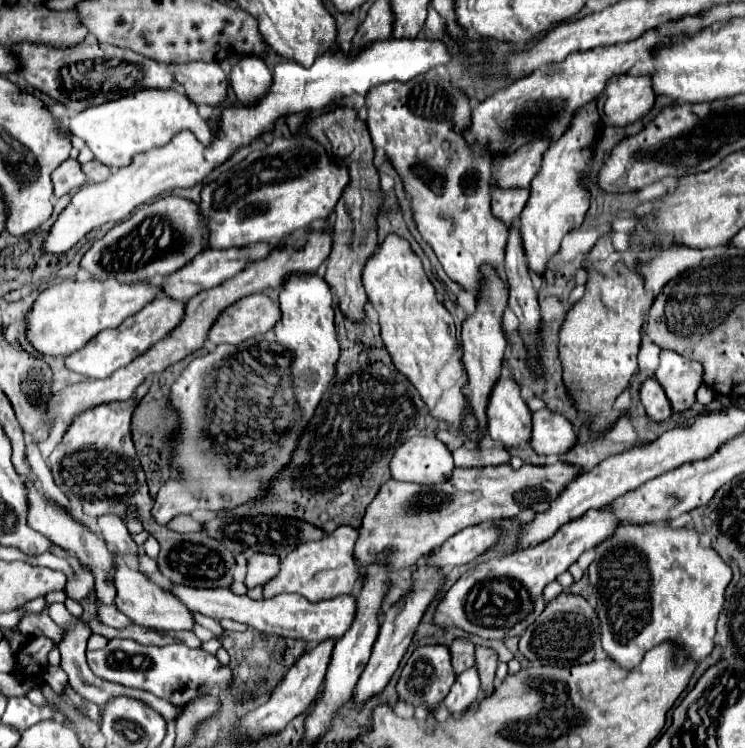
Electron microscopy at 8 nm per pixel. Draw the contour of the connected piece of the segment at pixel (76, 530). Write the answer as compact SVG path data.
M25 480L27 486L27 502L29 502L29 514L27 514L27 524L41 532L45 538L49 538L53 544L61 546L63 550L75 554L79 558L81 564L85 564L89 568L89 572L95 578L95 592L97 598L103 604L113 604L115 598L115 584L113 584L113 576L115 576L115 554L107 548L105 540L99 538L97 534L93 534L89 528L85 528L83 524L79 524L77 520L71 518L71 514L55 504L51 504L49 500L43 498L43 494L35 488L33 480Z

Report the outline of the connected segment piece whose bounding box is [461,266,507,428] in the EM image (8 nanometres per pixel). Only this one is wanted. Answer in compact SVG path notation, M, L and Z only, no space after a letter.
M483 266L483 286L481 286L481 298L477 302L477 310L473 316L469 316L463 322L463 364L469 374L467 386L463 386L463 394L467 394L467 406L473 412L473 416L479 420L479 426L485 426L485 408L487 408L487 398L491 394L491 388L495 386L495 380L499 378L501 372L501 362L505 358L505 348L507 340L501 330L501 318L503 310L507 306L507 284L491 266Z

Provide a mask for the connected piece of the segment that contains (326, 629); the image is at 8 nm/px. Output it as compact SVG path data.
M173 586L171 592L191 610L205 614L213 620L235 620L243 622L249 628L255 628L265 634L277 634L283 638L295 638L305 642L325 642L325 640L339 640L355 620L357 612L357 596L343 594L339 598L309 602L299 594L279 594L269 600L251 600L247 596L235 596L229 588L191 588L191 586Z

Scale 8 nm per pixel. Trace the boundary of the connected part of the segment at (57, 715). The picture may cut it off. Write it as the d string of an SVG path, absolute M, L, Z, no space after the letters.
M25 696L23 698L7 698L7 710L1 718L3 724L9 724L15 730L23 732L41 720L61 720L61 722L69 724L69 720L53 704L35 706Z

